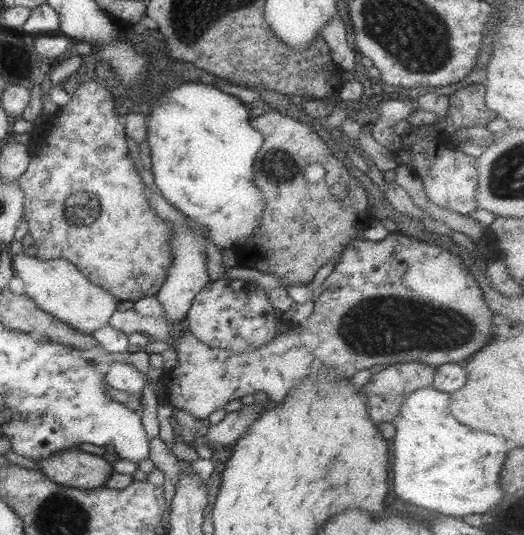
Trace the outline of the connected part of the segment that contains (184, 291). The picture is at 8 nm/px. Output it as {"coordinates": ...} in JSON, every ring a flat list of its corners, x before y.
{"coordinates":[[145,186,145,194,148,196,148,202,150,202,150,208,154,210,154,214,160,216,162,221,166,221,168,227,172,229,169,246,171,251,170,268,166,272,165,282,162,283,155,297,162,305,163,317,170,322,170,326,173,326,186,318,192,299,210,281,206,272,207,256,204,240,200,238,200,234,194,228,186,226,186,218,178,213,178,210,175,210,173,206,170,206,160,193,150,192]]}

